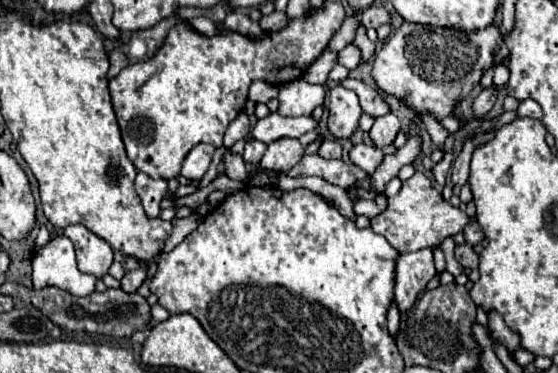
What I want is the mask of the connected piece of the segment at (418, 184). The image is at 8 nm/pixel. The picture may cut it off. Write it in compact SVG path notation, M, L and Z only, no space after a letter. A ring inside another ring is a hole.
M414 173L410 179L402 183L400 193L388 199L388 209L376 215L370 223L372 223L372 229L384 235L394 249L398 249L400 253L406 253L406 251L418 251L418 249L440 245L446 237L460 233L468 221L470 217L464 211L460 211L458 207L452 207L434 189L426 173Z

